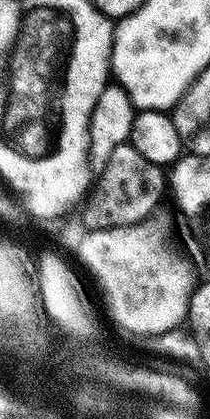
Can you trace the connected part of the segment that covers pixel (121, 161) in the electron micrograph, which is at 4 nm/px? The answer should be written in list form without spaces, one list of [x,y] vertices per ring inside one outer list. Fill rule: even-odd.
[[[130,142],[117,145],[113,149],[109,161],[98,168],[99,180],[94,180],[83,211],[84,228],[87,231],[109,230],[114,227],[133,227],[136,223],[150,220],[159,198],[165,195],[165,171],[153,161],[145,161],[137,149],[133,149]]]

